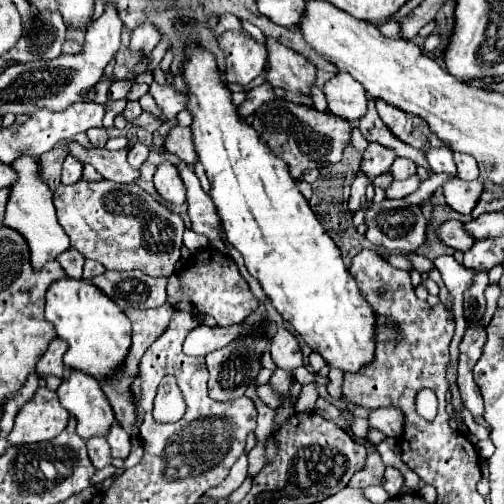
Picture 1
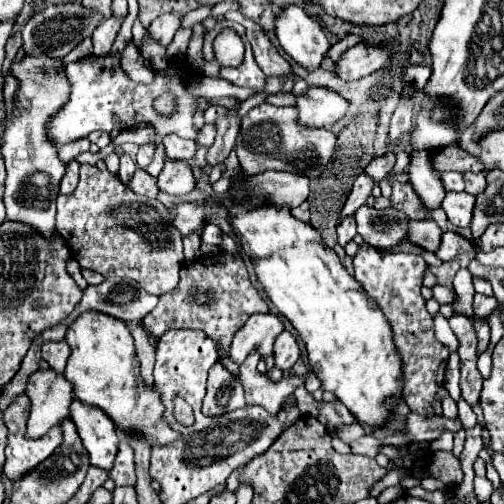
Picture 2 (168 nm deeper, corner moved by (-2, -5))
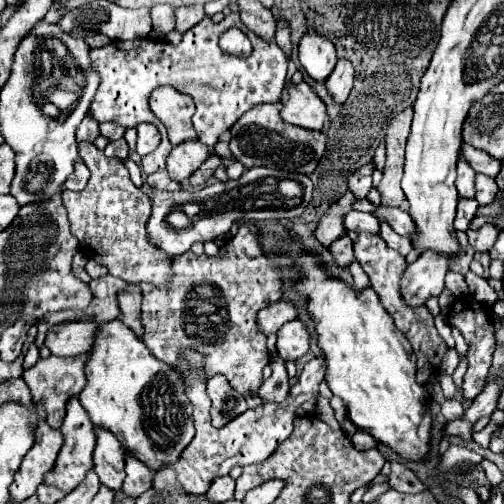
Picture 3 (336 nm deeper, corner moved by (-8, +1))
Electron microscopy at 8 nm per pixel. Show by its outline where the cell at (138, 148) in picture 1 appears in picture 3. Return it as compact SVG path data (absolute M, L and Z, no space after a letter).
M140 123L140 125L136 127L136 131L138 131L136 151L138 151L140 157L142 157L142 155L148 155L150 151L154 151L154 149L158 147L158 143L160 143L160 133L158 133L158 129L156 129L154 125L150 125L150 123Z

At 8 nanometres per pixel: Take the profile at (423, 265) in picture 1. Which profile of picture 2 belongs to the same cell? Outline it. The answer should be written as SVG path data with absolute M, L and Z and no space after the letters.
M470 317L470 321L474 323L474 329L478 333L478 353L482 353L486 347L488 347L488 341L490 341L490 327L486 321L478 319L478 317Z

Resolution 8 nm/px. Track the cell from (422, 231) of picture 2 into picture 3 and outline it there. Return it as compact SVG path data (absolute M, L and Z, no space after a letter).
M380 205L380 207L374 209L374 217L378 221L388 223L398 235L406 235L408 237L408 233L412 233L412 219L402 209L394 209L394 207L390 209L390 207L382 207Z

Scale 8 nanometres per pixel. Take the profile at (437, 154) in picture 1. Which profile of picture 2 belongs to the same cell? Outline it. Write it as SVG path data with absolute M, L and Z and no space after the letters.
M442 171L440 179L442 179L446 191L462 191L464 189L464 179L462 179L462 173L458 173L458 171Z

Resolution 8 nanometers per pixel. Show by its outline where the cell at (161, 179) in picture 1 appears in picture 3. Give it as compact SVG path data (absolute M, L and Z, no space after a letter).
M186 141L176 145L168 159L166 159L166 169L172 177L176 177L176 181L186 181L194 169L198 169L202 165L202 161L208 157L208 147L204 143L196 141Z

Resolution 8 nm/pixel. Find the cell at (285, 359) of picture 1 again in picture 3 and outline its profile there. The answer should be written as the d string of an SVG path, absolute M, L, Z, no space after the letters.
M300 319L288 321L278 329L278 355L284 361L296 361L310 349L310 333Z

